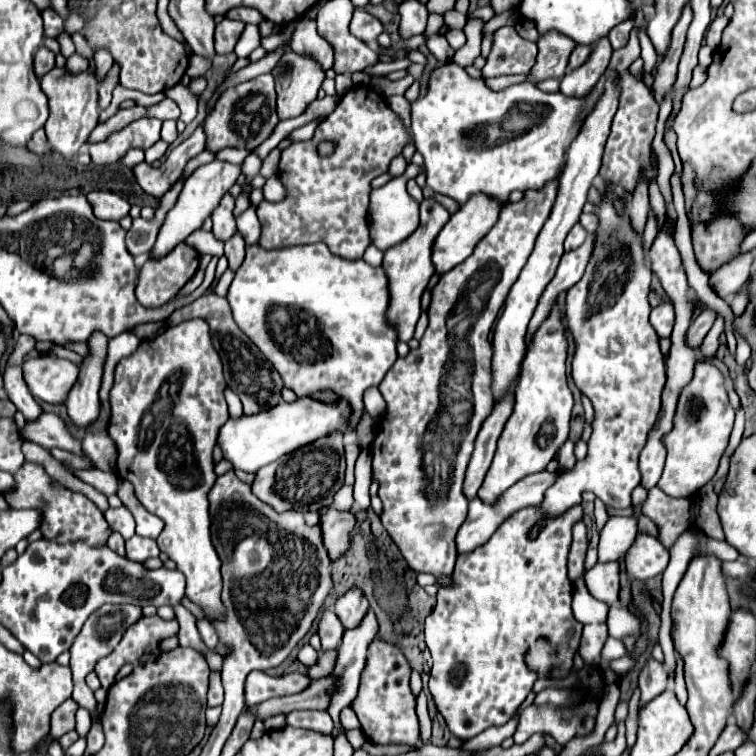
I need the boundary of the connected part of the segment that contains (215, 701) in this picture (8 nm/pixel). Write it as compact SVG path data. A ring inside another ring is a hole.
M210 671L207 706L221 706L222 699L224 699L224 689L222 689L222 681L220 681L220 673L218 671Z

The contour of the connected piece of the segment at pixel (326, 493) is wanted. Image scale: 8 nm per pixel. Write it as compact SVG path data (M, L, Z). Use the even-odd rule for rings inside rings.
M336 433L336 437L324 437L324 441L314 441L312 445L306 445L304 449L298 449L296 453L290 453L288 457L282 457L280 461L274 461L262 467L256 473L252 491L274 511L288 511L288 509L314 511L316 509L318 513L322 507L332 505L332 497L344 483L344 467L346 463L344 463L342 435Z

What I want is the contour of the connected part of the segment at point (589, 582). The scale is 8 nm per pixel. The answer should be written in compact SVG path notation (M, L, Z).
M610 561L610 563L596 563L592 569L586 571L584 575L586 587L590 595L596 599L614 605L618 601L618 591L620 591L620 563Z

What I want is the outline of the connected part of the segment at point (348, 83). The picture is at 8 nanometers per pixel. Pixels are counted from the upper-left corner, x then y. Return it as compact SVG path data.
M338 74L335 78L335 88L338 95L344 95L347 91L354 87L351 76L346 74Z

